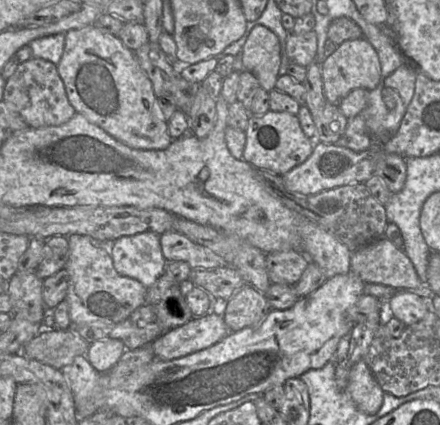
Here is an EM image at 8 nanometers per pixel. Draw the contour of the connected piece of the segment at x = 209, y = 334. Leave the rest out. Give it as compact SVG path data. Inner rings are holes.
M208 313L164 332L150 345L156 360L172 360L208 348L230 331L222 315Z

